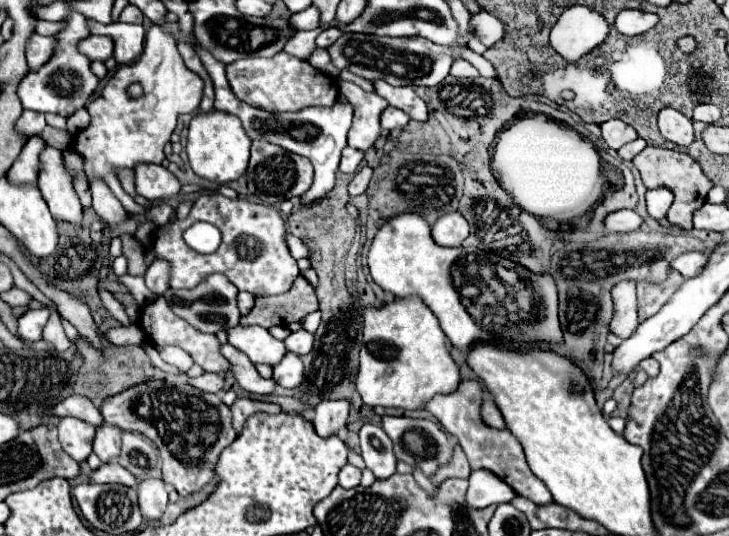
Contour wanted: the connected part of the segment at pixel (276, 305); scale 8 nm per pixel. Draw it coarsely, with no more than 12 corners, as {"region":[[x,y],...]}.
{"region":[[299,275],[287,293],[257,297],[241,325],[289,325],[317,311]]}

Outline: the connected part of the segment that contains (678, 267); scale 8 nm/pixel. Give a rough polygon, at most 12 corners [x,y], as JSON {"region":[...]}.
{"region":[[683,253],[671,267],[683,277],[695,277],[707,265],[707,255]]}

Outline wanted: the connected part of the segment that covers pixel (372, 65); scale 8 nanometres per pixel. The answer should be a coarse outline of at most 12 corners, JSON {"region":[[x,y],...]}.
{"region":[[341,35],[331,61],[369,81],[439,85],[461,49]]}

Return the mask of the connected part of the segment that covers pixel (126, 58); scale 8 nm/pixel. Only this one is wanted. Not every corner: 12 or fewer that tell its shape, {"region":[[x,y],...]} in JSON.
{"region":[[87,19],[91,34],[113,39],[121,65],[135,61],[143,51],[143,25],[115,21],[103,25]]}

